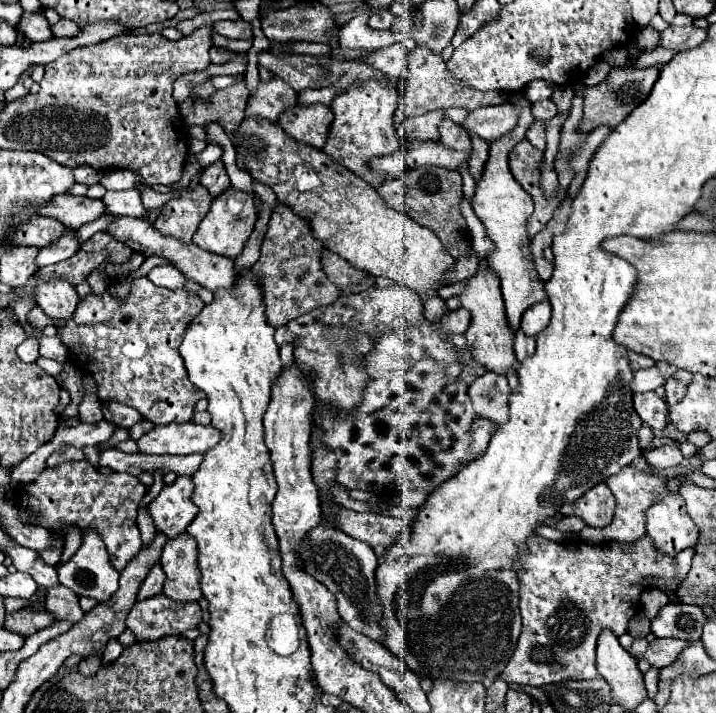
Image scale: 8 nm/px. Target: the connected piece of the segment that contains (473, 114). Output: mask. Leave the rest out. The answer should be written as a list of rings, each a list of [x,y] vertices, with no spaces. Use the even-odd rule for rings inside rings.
[[[503,103],[495,107],[481,107],[477,111],[469,111],[463,121],[463,127],[491,141],[513,131],[517,121],[519,121],[519,109],[515,105]]]

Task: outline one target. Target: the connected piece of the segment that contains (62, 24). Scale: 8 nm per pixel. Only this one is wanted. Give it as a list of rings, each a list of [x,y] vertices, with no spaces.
[[[59,19],[59,23],[51,25],[51,31],[53,31],[53,37],[71,37],[71,35],[75,35],[79,31],[79,27],[73,21]]]

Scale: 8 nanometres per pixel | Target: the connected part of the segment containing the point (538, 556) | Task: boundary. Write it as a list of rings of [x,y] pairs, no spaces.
[[[539,535],[529,537],[529,547],[521,553],[519,563],[523,569],[519,571],[519,609],[523,617],[523,631],[515,653],[511,655],[507,667],[501,673],[501,679],[507,683],[541,687],[552,683],[569,681],[569,679],[595,679],[599,677],[595,667],[595,643],[599,633],[609,627],[617,637],[627,631],[629,619],[639,609],[639,597],[647,587],[665,589],[675,599],[675,589],[681,579],[677,579],[677,561],[675,557],[663,555],[655,549],[653,541],[643,535],[637,543],[555,543],[547,541]]]

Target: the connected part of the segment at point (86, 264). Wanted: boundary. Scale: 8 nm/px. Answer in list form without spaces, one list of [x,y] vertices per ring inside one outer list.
[[[101,231],[101,233],[95,233],[91,239],[87,239],[81,245],[81,251],[77,251],[77,255],[61,263],[55,263],[53,267],[43,267],[39,269],[37,275],[41,279],[67,279],[69,283],[79,285],[105,259],[113,263],[121,263],[121,261],[127,261],[131,253],[133,251],[129,251],[129,247],[125,247],[123,243],[117,243],[117,239]]]

